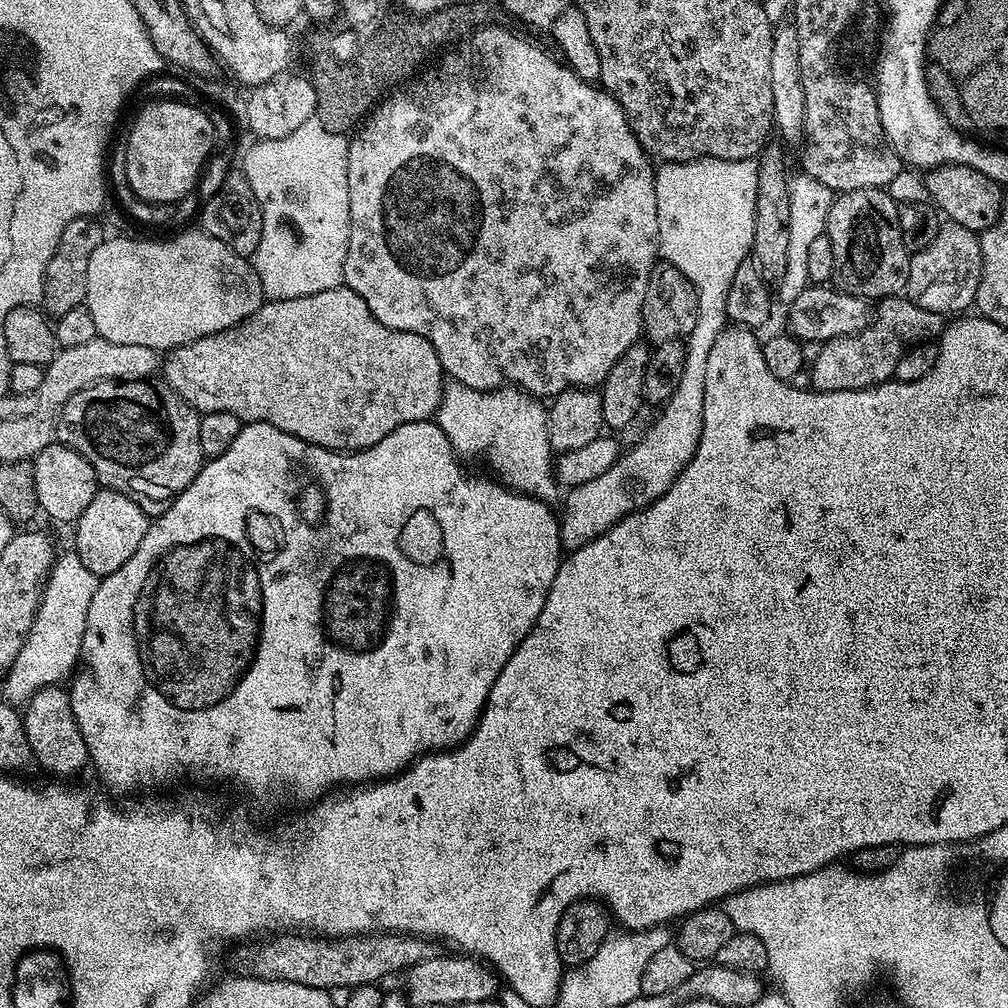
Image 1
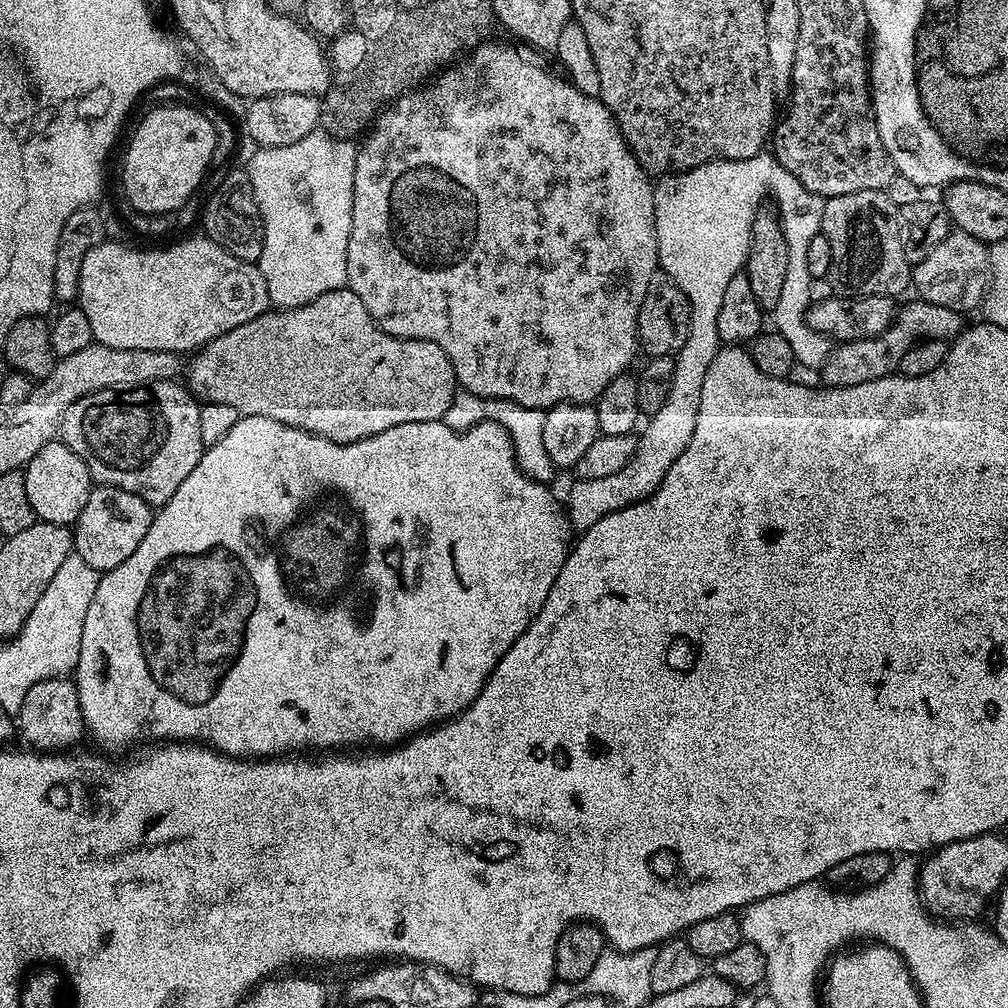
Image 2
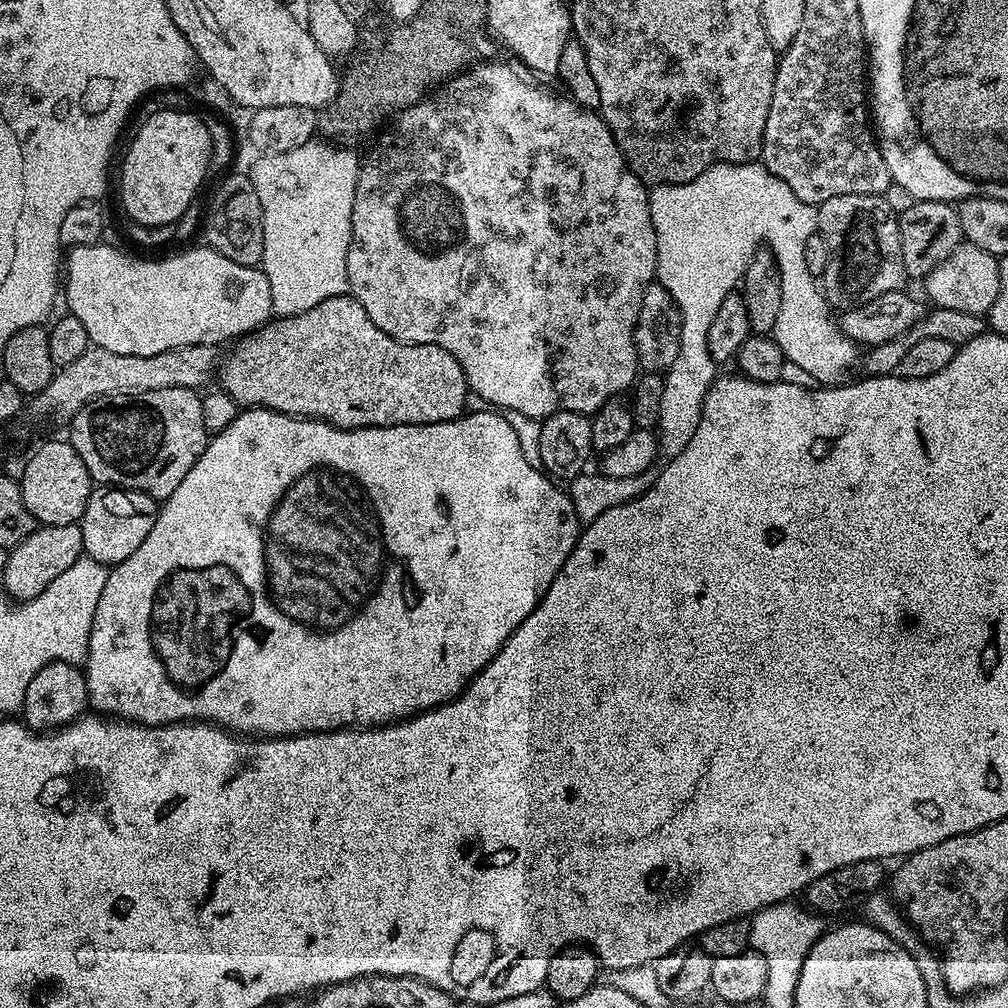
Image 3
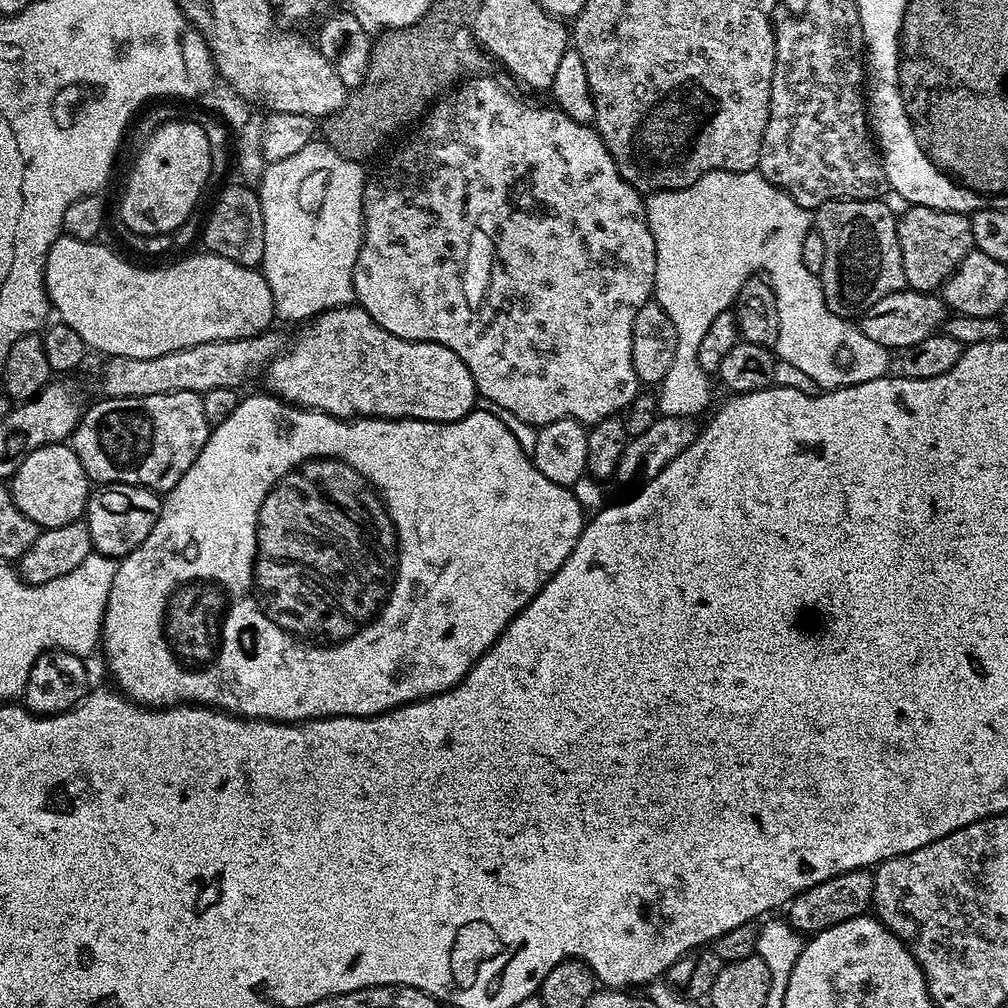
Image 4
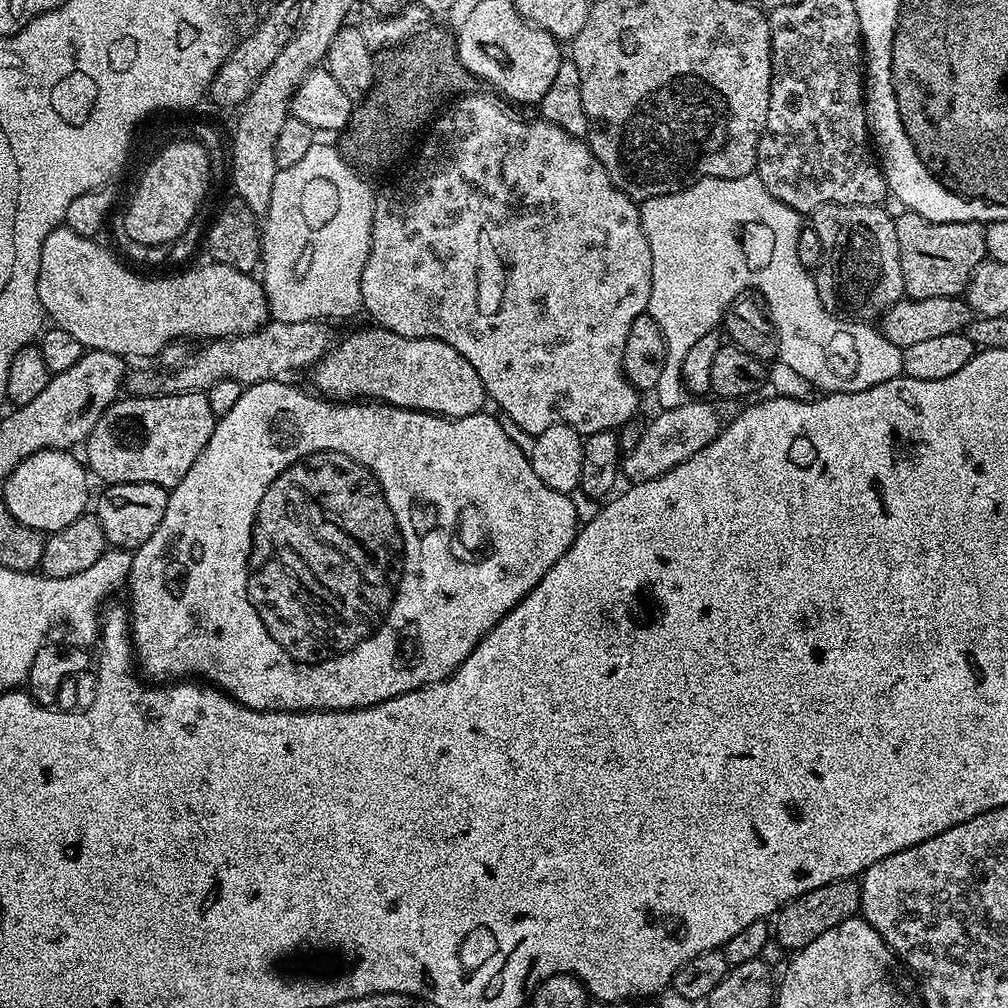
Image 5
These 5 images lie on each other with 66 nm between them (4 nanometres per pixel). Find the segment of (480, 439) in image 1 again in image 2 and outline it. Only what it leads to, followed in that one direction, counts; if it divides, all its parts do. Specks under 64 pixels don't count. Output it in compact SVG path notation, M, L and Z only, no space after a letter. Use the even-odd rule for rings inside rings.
M460 390L457 391L454 402L450 402L450 410L446 410L443 419L444 423L451 426L455 432L465 432L470 426L481 424L483 420L498 422L510 434L516 462L531 480L546 485L553 483L552 475L557 475L558 469L550 462L546 446L542 446L544 412L541 409L527 408L512 400L484 400L481 396Z

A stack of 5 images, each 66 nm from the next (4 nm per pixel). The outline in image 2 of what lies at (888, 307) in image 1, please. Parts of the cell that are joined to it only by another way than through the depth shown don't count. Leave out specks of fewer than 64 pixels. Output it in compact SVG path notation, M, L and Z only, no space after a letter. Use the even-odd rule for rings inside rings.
M912 298L908 305L901 307L896 319L881 336L865 340L849 340L852 348L845 348L836 356L836 364L828 365L828 376L836 383L832 387L862 386L862 382L874 382L874 378L886 378L899 369L902 354L910 350L919 340L943 340L951 342L964 331L965 317L959 312L950 310L950 306L934 306L919 298Z

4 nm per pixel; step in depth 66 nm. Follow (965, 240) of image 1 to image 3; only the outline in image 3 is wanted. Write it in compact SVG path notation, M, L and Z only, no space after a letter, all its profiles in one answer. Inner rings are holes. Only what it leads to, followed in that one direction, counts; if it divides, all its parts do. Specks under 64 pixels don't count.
M961 242L952 253L930 274L923 277L922 284L935 307L946 310L966 310L966 314L984 316L994 306L1000 289L1000 262L997 257L978 250L978 246Z

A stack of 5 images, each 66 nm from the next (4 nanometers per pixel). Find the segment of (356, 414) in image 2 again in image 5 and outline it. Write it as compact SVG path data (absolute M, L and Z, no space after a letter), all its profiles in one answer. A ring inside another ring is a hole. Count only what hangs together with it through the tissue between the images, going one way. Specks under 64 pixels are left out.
M379 326L371 327L360 328L341 340L339 337L328 349L324 359L318 361L311 369L311 387L319 395L332 402L356 402L363 398L368 402L383 402L406 410L432 412L436 416L447 416L454 420L485 411L486 397L482 378L478 378L474 366L470 366L470 362L466 362L466 358L462 358L462 354L458 354L454 346L446 346L446 342L429 336L406 338L402 334L394 334Z

